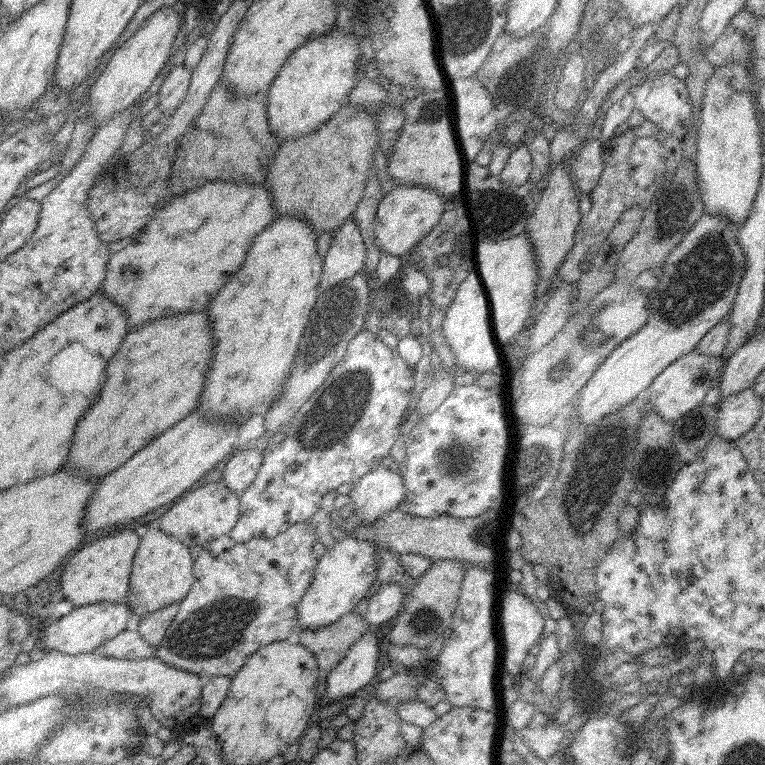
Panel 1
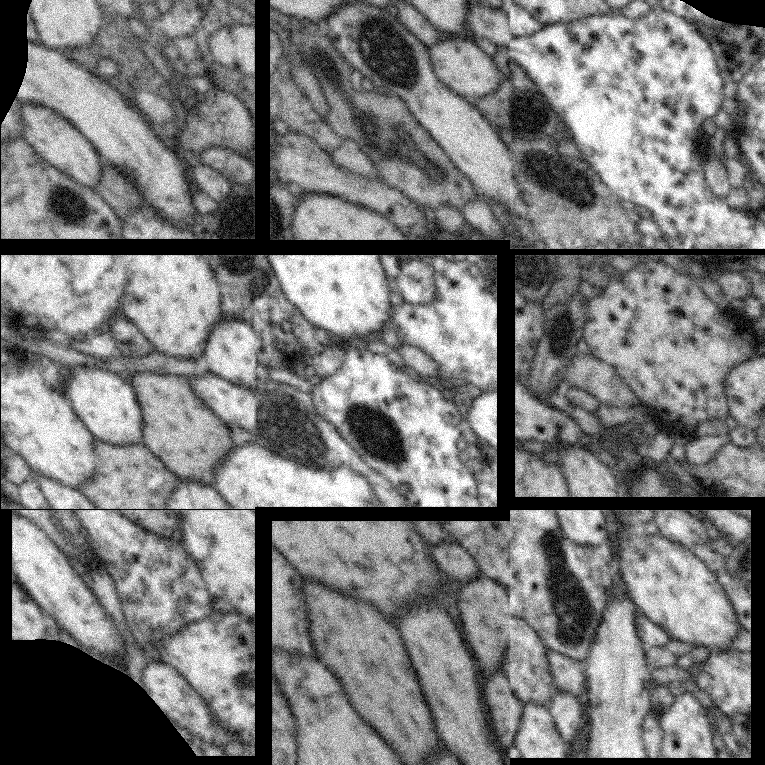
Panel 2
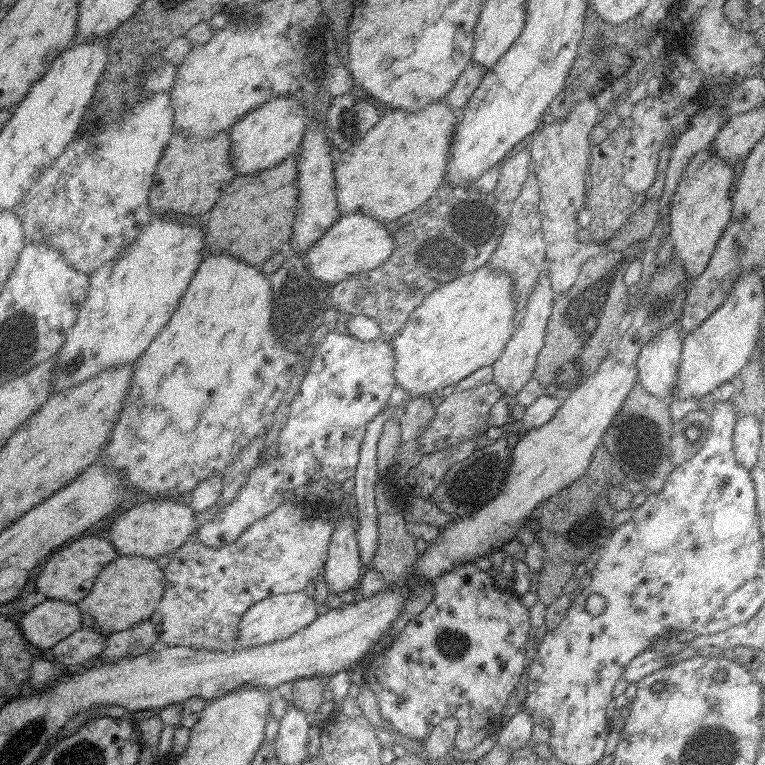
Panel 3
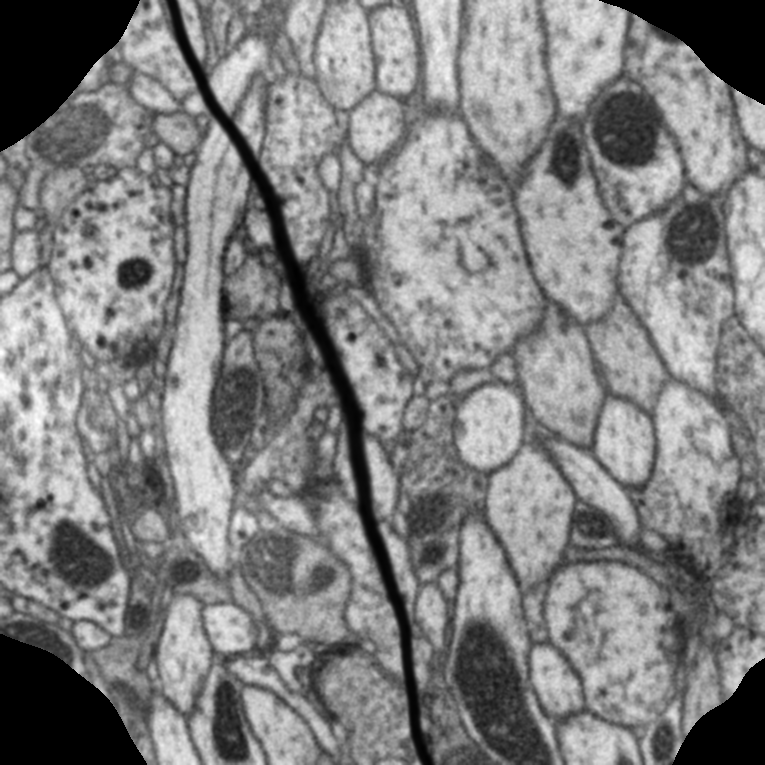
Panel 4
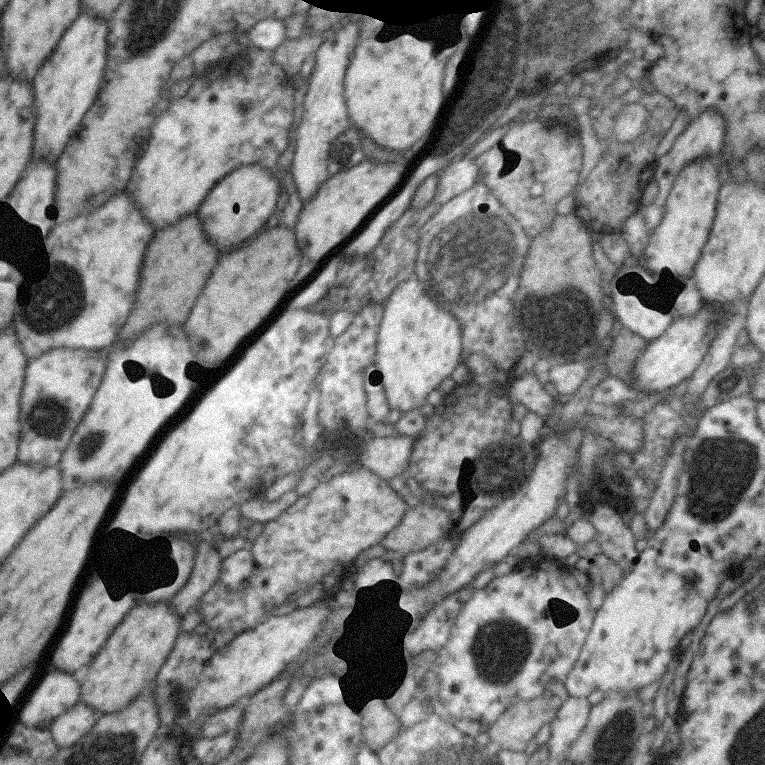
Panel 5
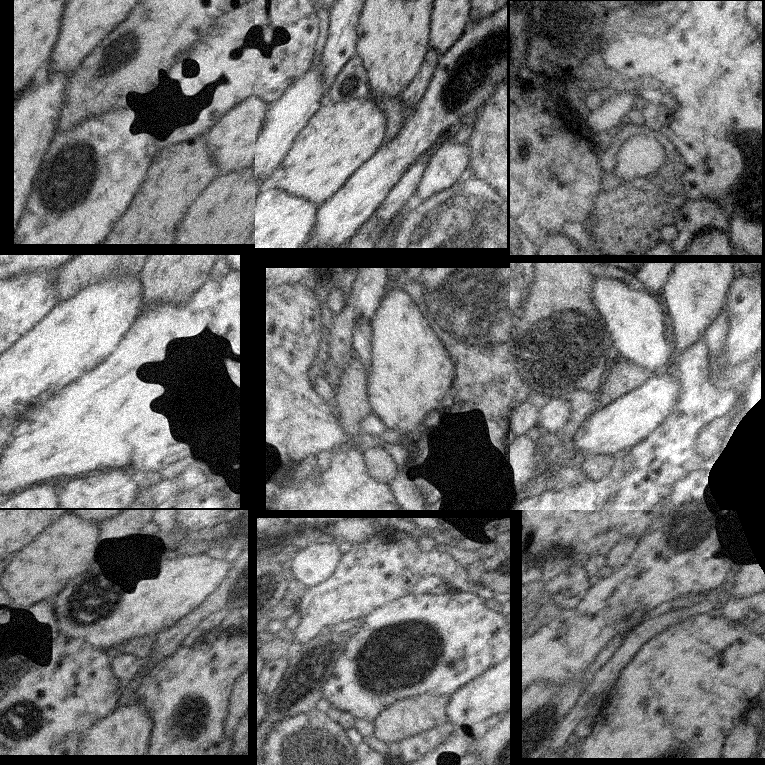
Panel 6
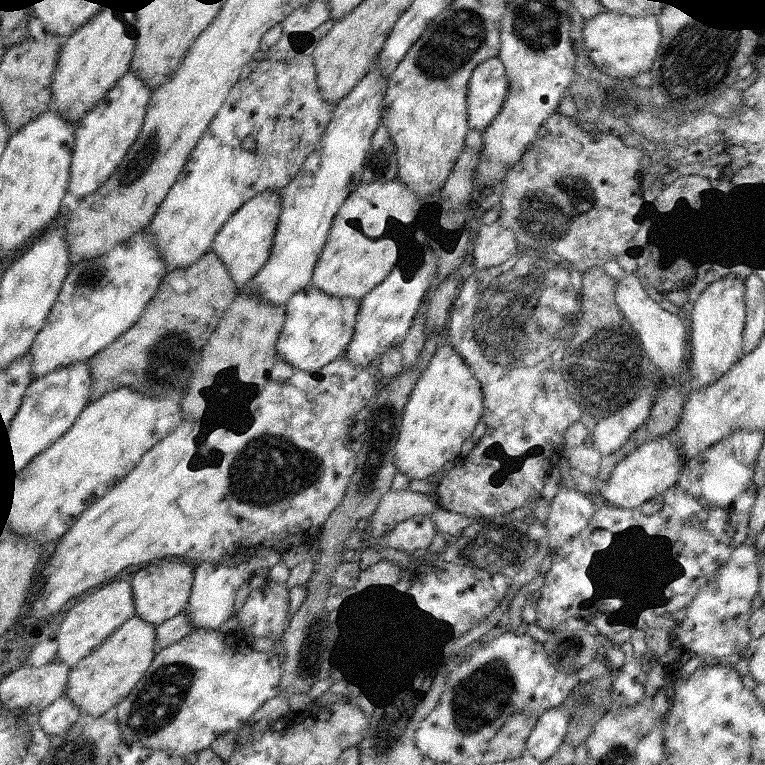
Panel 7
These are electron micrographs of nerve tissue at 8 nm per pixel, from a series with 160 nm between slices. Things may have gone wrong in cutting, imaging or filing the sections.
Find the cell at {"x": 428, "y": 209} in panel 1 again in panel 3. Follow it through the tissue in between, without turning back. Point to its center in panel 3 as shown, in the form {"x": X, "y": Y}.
{"x": 358, "y": 243}

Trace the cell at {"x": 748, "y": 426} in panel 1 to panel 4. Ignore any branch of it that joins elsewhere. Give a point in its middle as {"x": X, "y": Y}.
{"x": 89, "y": 636}

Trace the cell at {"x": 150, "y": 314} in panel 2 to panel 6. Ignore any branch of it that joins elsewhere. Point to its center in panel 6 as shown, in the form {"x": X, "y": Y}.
{"x": 333, "y": 145}

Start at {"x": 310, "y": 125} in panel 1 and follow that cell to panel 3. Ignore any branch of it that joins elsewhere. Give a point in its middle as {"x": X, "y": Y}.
{"x": 272, "y": 133}

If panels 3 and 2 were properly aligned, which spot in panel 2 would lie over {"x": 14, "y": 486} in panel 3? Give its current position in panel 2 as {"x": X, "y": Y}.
{"x": 423, "y": 752}

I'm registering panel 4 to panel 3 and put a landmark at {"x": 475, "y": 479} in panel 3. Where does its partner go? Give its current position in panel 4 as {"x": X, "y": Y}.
{"x": 228, "y": 424}

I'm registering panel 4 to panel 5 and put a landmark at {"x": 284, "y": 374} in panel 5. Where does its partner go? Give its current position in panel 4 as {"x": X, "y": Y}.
{"x": 416, "y": 331}

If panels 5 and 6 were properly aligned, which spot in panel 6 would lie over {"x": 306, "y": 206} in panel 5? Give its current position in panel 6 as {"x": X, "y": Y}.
{"x": 300, "y": 132}

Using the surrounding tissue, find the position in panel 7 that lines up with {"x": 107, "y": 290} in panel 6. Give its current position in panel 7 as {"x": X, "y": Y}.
{"x": 164, "y": 361}

